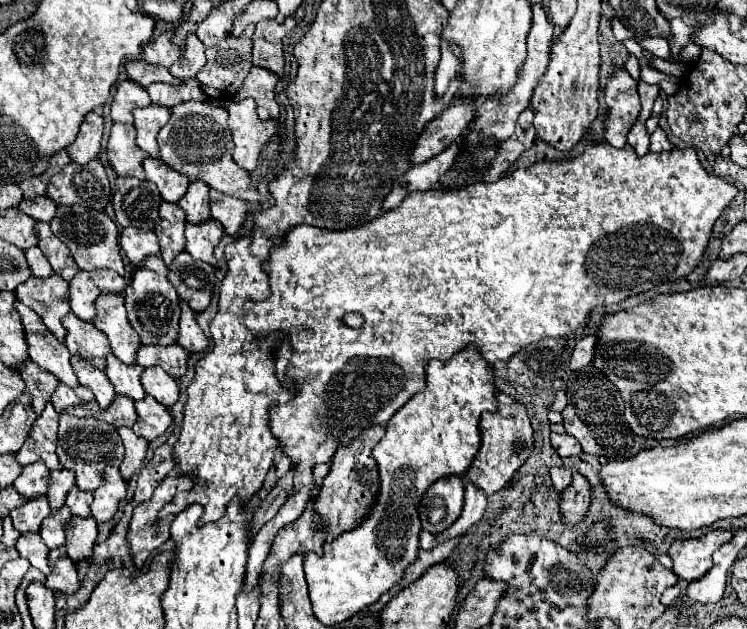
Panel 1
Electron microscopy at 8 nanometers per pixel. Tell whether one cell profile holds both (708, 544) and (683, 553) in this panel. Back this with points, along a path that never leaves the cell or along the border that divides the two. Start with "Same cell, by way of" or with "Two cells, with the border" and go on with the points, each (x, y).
Same cell, by way of (700, 553)

